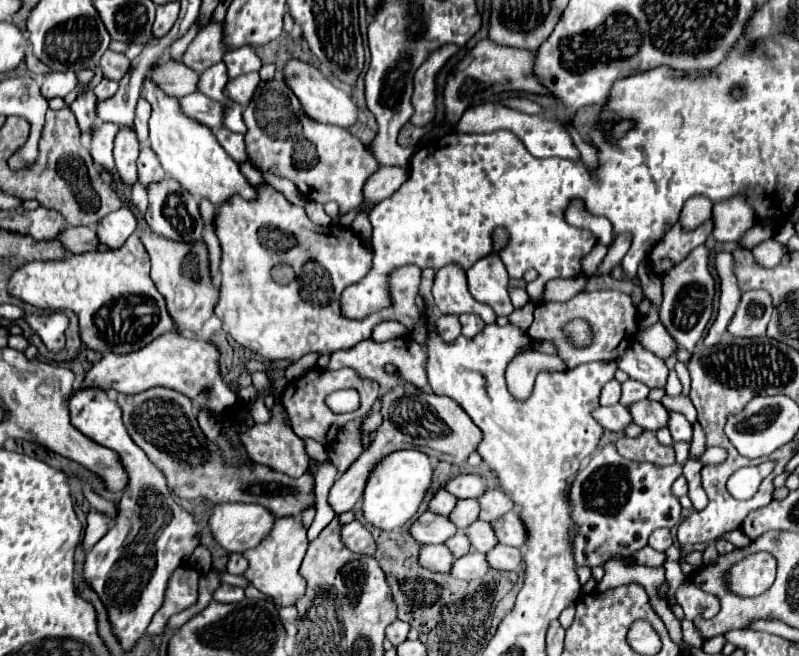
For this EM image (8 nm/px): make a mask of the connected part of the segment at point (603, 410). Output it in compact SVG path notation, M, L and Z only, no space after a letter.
M620 403L612 405L612 407L598 407L592 415L598 419L598 423L604 429L608 429L612 433L622 433L632 423L632 415Z

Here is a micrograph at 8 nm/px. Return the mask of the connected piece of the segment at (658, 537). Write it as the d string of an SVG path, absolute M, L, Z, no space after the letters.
M656 529L652 535L650 535L650 547L656 549L656 551L666 551L670 545L674 543L672 535L670 535L670 529Z

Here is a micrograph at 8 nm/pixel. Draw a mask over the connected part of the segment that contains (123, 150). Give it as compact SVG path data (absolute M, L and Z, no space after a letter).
M120 127L116 141L114 141L114 159L116 159L116 171L126 187L136 183L136 159L138 159L140 143L136 139L136 133L132 127Z

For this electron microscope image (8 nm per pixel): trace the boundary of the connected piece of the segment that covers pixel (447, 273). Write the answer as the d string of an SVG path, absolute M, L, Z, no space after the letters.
M444 265L436 271L436 279L432 285L432 297L434 305L444 315L462 315L462 313L474 313L482 317L484 323L494 323L496 313L490 305L478 303L468 287L466 287L466 271L456 265Z

